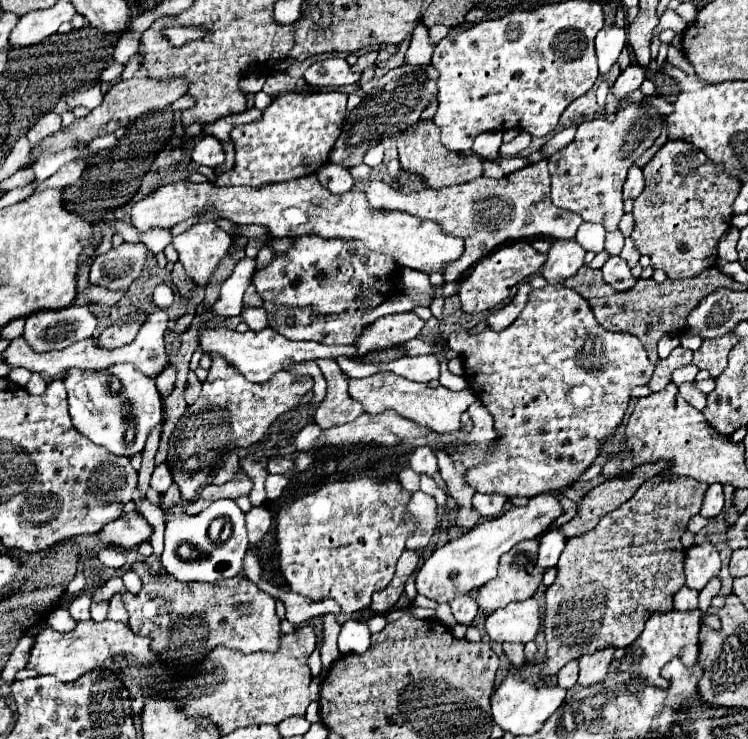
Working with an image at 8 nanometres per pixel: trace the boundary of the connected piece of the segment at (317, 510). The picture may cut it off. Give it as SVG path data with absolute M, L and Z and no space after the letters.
M356 478L356 480L350 480L350 482L334 482L334 484L324 484L320 490L304 496L304 498L298 498L290 504L284 504L278 512L278 562L280 562L280 570L286 578L286 582L290 584L290 590L292 592L298 592L302 596L308 596L312 600L320 600L320 598L334 598L340 606L342 606L342 612L344 614L352 614L352 612L360 612L364 608L370 606L370 598L376 590L384 590L392 576L394 576L394 566L400 558L400 554L404 552L404 542L406 538L414 532L414 522L408 520L404 522L404 510L406 510L406 504L410 500L410 492L404 490L400 486L398 480L394 478Z

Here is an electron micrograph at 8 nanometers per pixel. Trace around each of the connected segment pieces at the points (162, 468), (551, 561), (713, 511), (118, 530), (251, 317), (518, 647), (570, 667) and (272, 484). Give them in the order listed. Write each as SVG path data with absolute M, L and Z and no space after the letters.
M164 462L164 464L160 464L160 466L154 468L150 486L152 486L154 490L158 490L158 492L166 492L166 490L170 488L170 484L172 484L172 474L170 474L170 470L168 470L168 464Z
M550 528L540 536L540 552L538 552L538 564L542 568L556 566L562 550L566 546L566 536L558 528Z
M712 484L706 494L704 494L704 502L702 502L702 510L700 516L704 518L716 518L724 508L724 492L722 492L722 484Z
M126 512L118 520L110 522L104 526L104 530L98 534L100 540L112 542L120 548L136 548L142 542L150 540L152 536L152 526L138 514L138 512Z
M244 308L242 320L248 324L250 330L264 330L268 326L266 322L266 310L264 308Z
M504 642L504 654L510 658L510 662L518 668L522 668L524 664L524 644L510 644Z
M572 660L572 662L568 662L568 664L561 668L557 674L557 685L569 689L576 684L578 673L578 660Z
M268 476L266 478L266 496L268 496L268 500L272 502L272 500L278 500L280 496L282 496L282 492L284 492L284 488L288 486L288 478L280 478L280 476Z

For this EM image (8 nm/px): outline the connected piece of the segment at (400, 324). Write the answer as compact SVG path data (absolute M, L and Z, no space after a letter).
M414 312L382 316L360 334L360 338L356 340L358 352L366 354L370 350L404 344L404 342L416 338L420 334L422 326L424 326L424 320L418 318Z

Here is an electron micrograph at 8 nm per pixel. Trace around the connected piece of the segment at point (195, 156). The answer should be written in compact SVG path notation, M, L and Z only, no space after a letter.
M202 136L194 148L192 148L192 160L200 166L208 166L212 170L216 170L218 166L224 164L224 150L220 140L212 138L212 136Z

